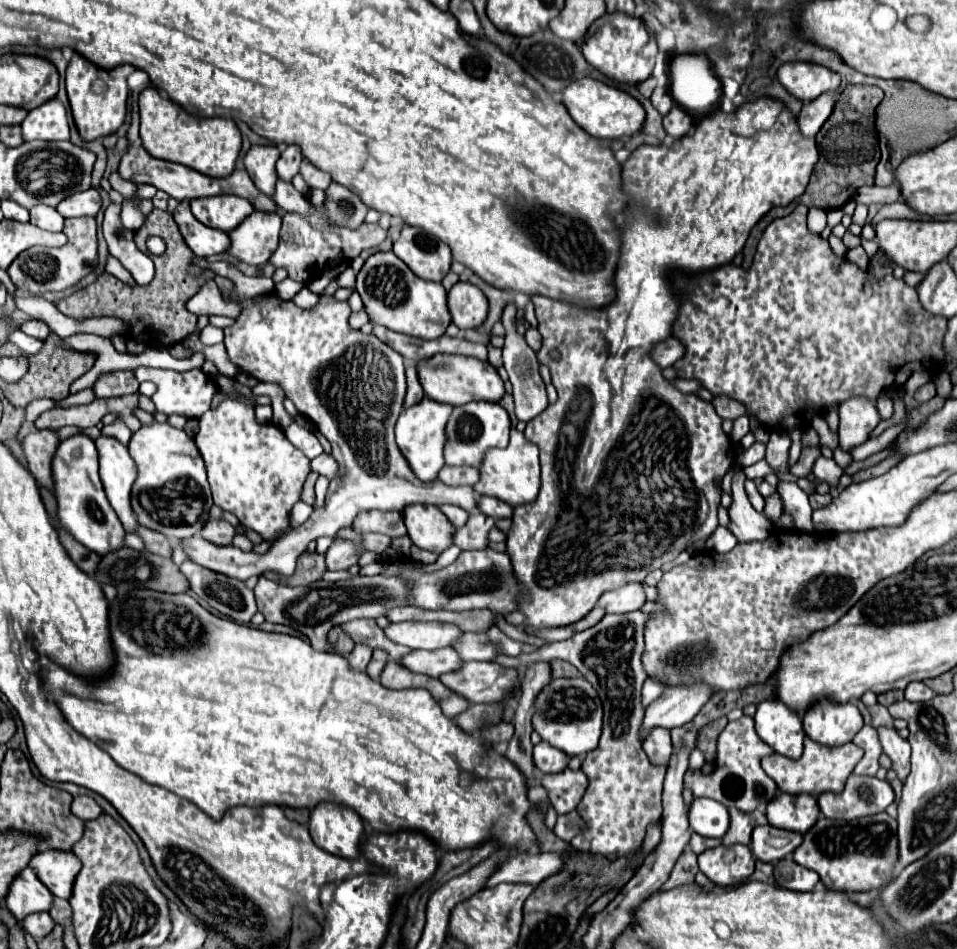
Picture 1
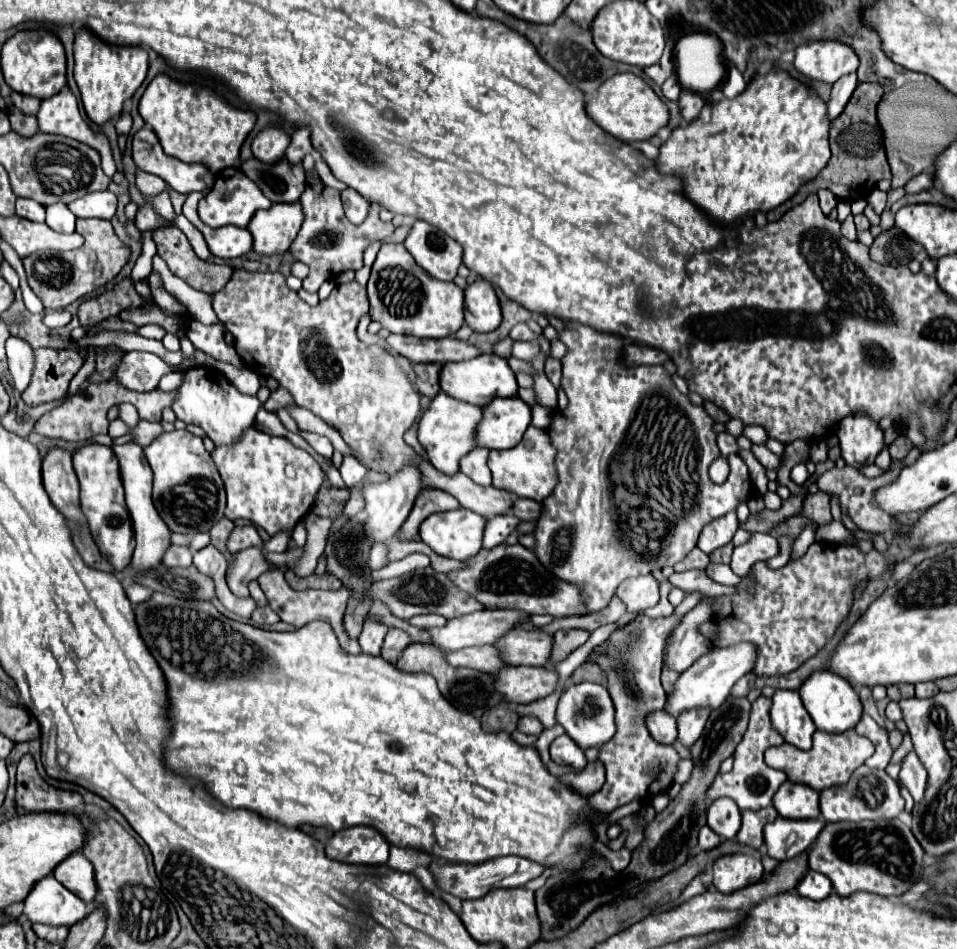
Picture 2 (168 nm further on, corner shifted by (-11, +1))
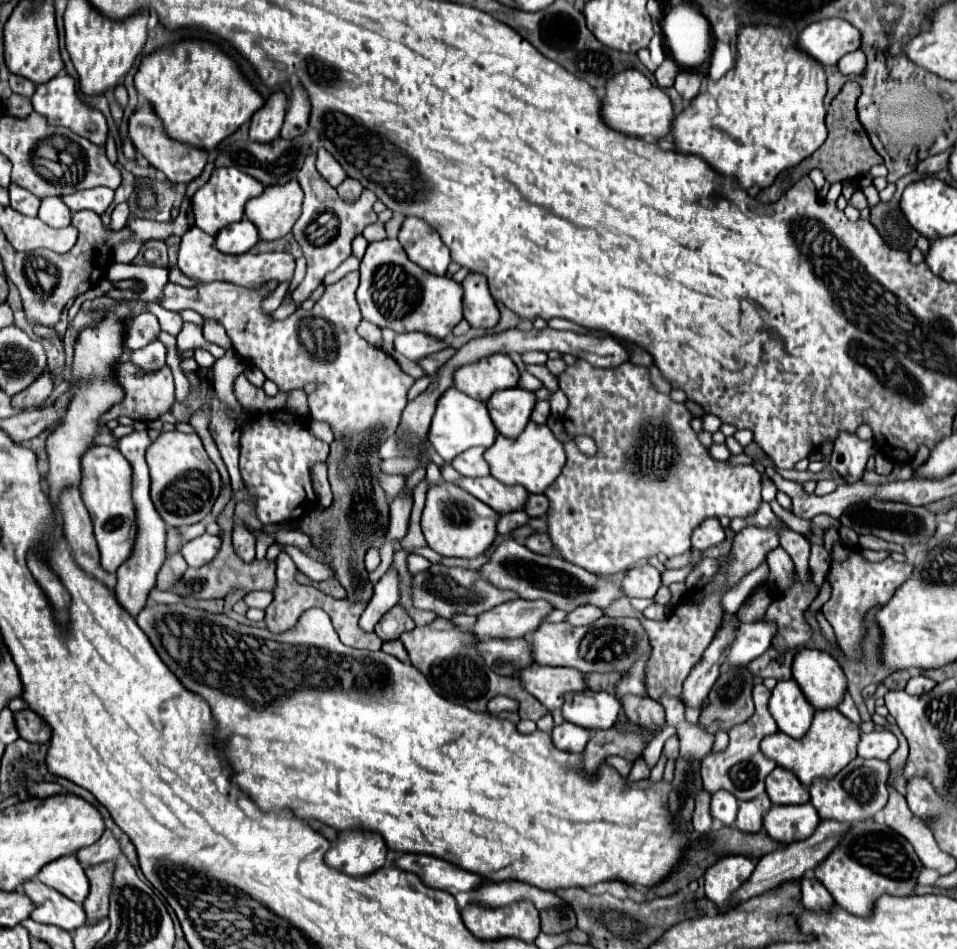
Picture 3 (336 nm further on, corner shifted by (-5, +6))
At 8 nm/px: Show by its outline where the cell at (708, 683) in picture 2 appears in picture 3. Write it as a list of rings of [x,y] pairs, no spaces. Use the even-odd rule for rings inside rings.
[[[743,623],[737,629],[735,641],[731,643],[731,651],[727,655],[727,665],[747,665],[759,655],[763,655],[773,641],[773,635],[777,633],[777,627],[773,623]]]

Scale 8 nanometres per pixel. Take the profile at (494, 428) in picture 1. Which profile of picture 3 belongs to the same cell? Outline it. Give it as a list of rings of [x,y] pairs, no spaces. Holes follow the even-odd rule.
[[[511,387],[493,393],[487,401],[487,409],[497,431],[505,437],[515,439],[525,429],[535,403],[537,399],[533,391]]]

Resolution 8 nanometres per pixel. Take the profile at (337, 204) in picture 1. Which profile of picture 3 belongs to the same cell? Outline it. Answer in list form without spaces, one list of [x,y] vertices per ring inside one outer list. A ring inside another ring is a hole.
[[[347,177],[347,179],[337,187],[339,197],[341,197],[341,199],[345,199],[345,201],[349,201],[349,203],[357,201],[357,197],[361,195],[361,191],[363,191],[361,183],[359,183],[357,179],[351,179],[351,177]]]

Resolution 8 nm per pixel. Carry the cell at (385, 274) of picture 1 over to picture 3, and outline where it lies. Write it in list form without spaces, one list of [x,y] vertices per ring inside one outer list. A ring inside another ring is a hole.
[[[383,239],[369,243],[365,257],[361,259],[361,285],[357,289],[357,301],[363,313],[363,319],[377,325],[379,329],[393,329],[395,333],[411,333],[421,331],[425,335],[433,335],[437,339],[445,339],[453,327],[463,319],[463,289],[459,283],[455,283],[449,277],[437,277],[433,273],[425,273],[423,281],[423,269],[409,261],[403,247],[397,239]]]

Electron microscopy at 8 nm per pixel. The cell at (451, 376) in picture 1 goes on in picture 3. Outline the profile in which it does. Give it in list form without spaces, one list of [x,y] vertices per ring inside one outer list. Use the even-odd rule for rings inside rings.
[[[495,353],[475,365],[459,367],[455,371],[455,387],[465,395],[487,401],[495,391],[517,387],[519,371],[509,355]]]

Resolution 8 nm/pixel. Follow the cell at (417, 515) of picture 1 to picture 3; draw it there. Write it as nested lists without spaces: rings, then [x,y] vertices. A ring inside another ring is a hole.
[[[441,481],[429,487],[427,503],[421,517],[423,535],[427,545],[443,557],[479,557],[483,555],[497,537],[497,519],[499,513],[493,511],[489,505],[481,503],[477,497],[465,493],[465,489],[457,487],[455,483]]]

